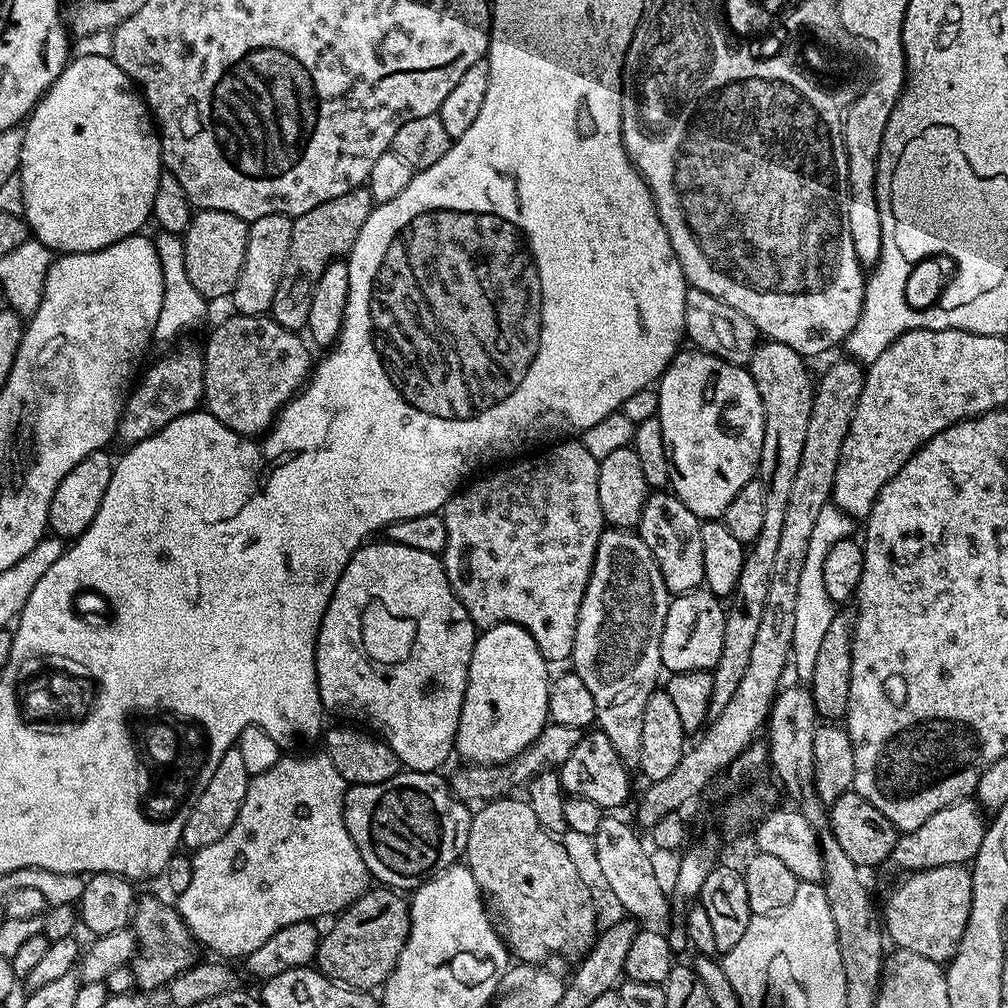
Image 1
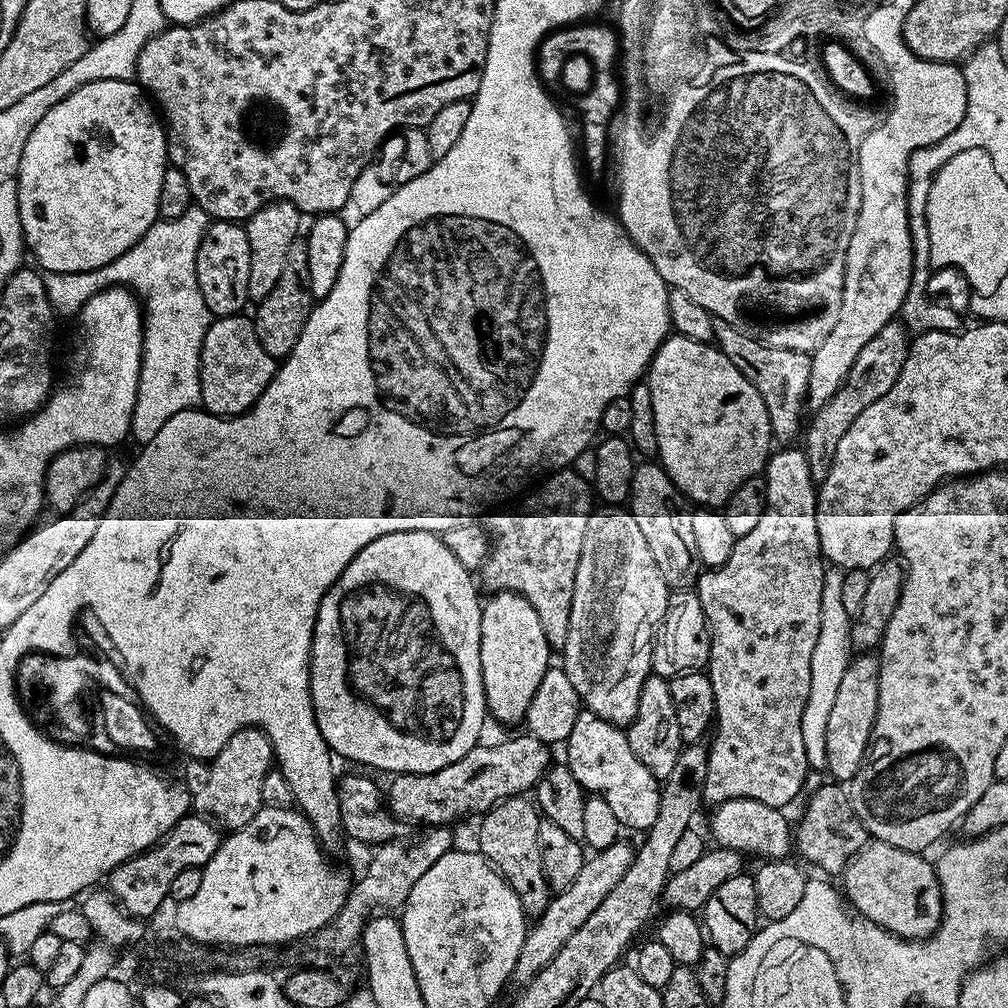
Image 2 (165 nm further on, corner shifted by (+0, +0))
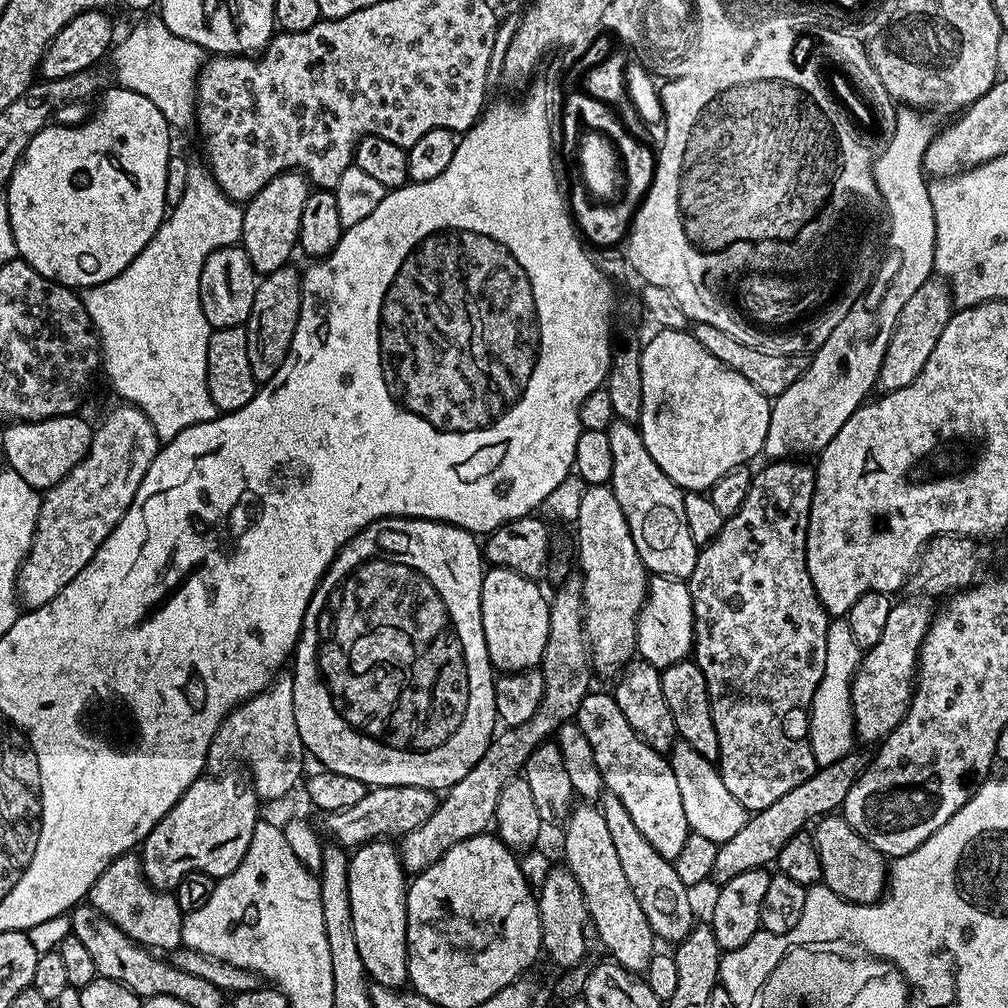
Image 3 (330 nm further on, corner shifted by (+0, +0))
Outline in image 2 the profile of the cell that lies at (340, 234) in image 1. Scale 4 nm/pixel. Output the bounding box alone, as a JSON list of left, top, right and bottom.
[254,238,313,358]

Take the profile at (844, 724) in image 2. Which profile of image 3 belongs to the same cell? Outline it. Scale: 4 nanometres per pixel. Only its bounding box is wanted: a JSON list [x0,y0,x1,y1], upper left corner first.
[852,599,933,745]

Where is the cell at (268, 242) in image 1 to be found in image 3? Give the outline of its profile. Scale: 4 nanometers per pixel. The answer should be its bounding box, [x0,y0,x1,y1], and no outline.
[240,170,310,274]

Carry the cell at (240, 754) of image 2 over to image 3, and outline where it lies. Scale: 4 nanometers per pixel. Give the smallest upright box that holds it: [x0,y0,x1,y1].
[206,675,306,801]

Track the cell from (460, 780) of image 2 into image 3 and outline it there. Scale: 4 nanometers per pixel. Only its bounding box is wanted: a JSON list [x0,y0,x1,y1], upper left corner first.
[323,786,438,850]

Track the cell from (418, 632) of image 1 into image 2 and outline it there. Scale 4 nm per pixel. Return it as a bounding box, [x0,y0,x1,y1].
[308,532,486,774]

